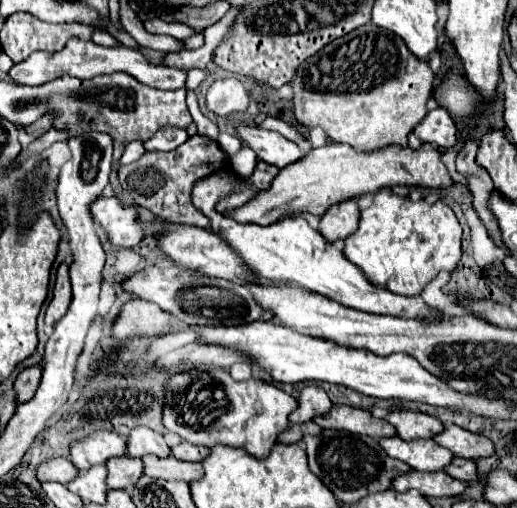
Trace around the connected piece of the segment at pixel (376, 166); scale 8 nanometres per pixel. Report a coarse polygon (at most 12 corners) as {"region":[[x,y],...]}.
{"region":[[327,142],[227,210],[269,226],[381,188],[453,184],[437,148]]}

